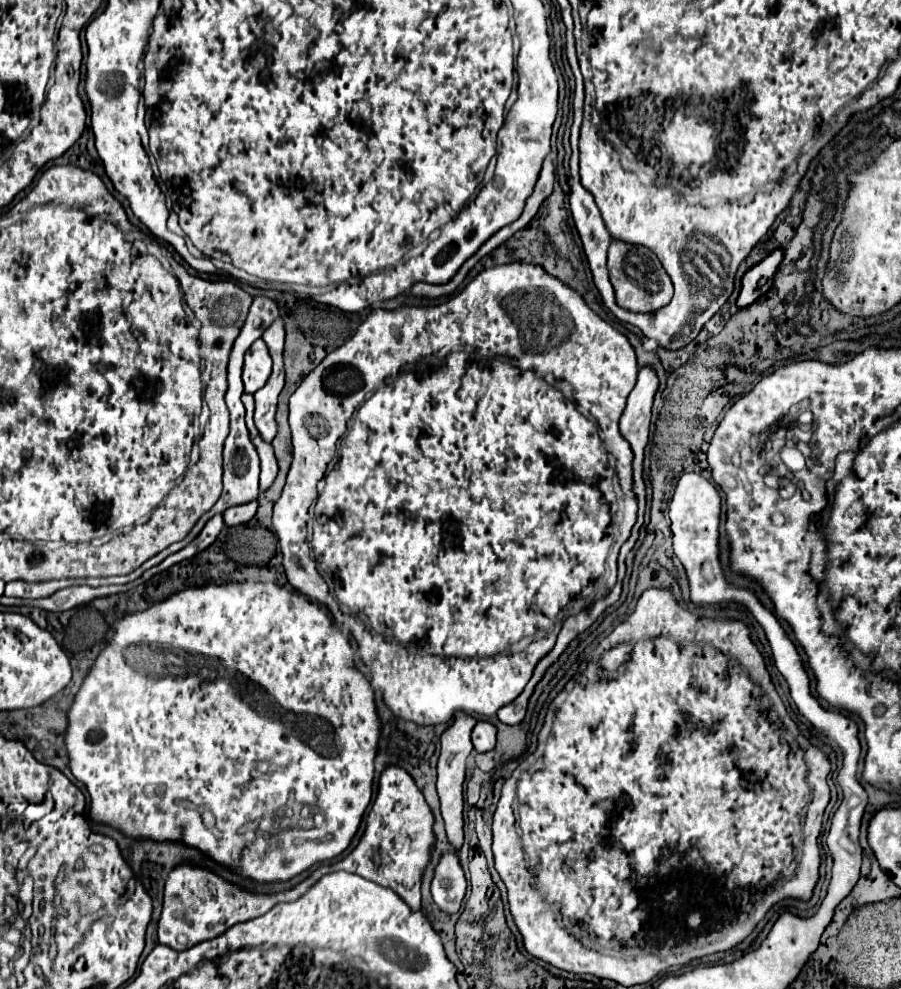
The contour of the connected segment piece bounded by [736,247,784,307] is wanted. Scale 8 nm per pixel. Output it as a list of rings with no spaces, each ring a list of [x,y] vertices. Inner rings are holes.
[[[780,247],[780,249],[774,249],[758,265],[754,265],[752,269],[746,271],[746,275],[742,277],[742,291],[736,301],[738,307],[748,307],[750,303],[754,303],[764,293],[770,291],[770,287],[774,283],[774,275],[776,275],[782,259],[784,259],[784,249]]]

